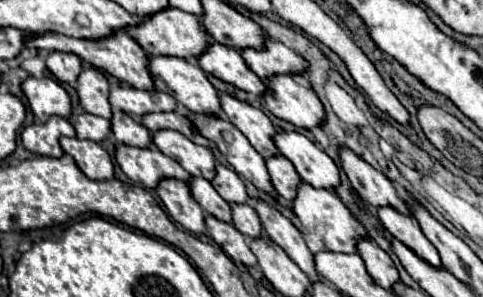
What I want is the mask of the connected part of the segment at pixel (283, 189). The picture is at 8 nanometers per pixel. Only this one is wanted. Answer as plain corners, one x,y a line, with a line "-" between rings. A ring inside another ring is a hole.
278,154
278,156
270,158
270,160
266,160
266,166
268,166
268,172
272,176
272,184
274,184
276,192
284,200
292,202
296,192
298,192
298,184
302,182
296,168
292,166
292,162
286,160
282,154

